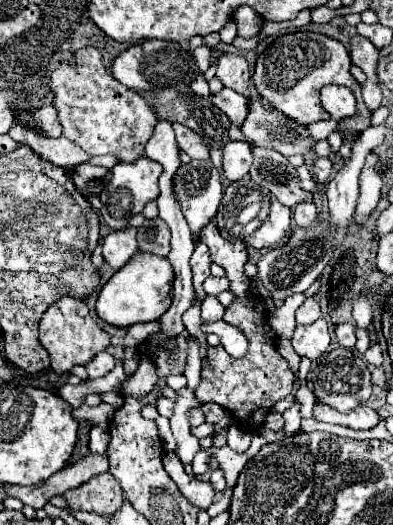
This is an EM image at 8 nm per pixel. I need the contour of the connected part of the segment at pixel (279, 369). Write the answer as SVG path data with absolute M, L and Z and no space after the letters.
M209 221L203 227L203 233L199 235L201 241L209 247L213 263L221 265L227 271L227 279L231 281L231 291L237 295L237 301L227 307L225 311L225 321L241 327L249 339L249 350L240 359L235 359L223 349L223 345L209 347L209 363L201 371L201 385L195 391L197 399L201 403L217 403L225 411L229 411L239 423L239 427L247 431L255 431L261 427L265 415L269 409L283 397L291 395L293 389L293 371L289 363L279 355L277 345L275 345L275 333L267 323L267 313L263 313L263 303L253 301L253 293L249 291L249 279L243 275L243 265L247 263L247 249L243 243L233 243L221 237L219 227L215 221Z

